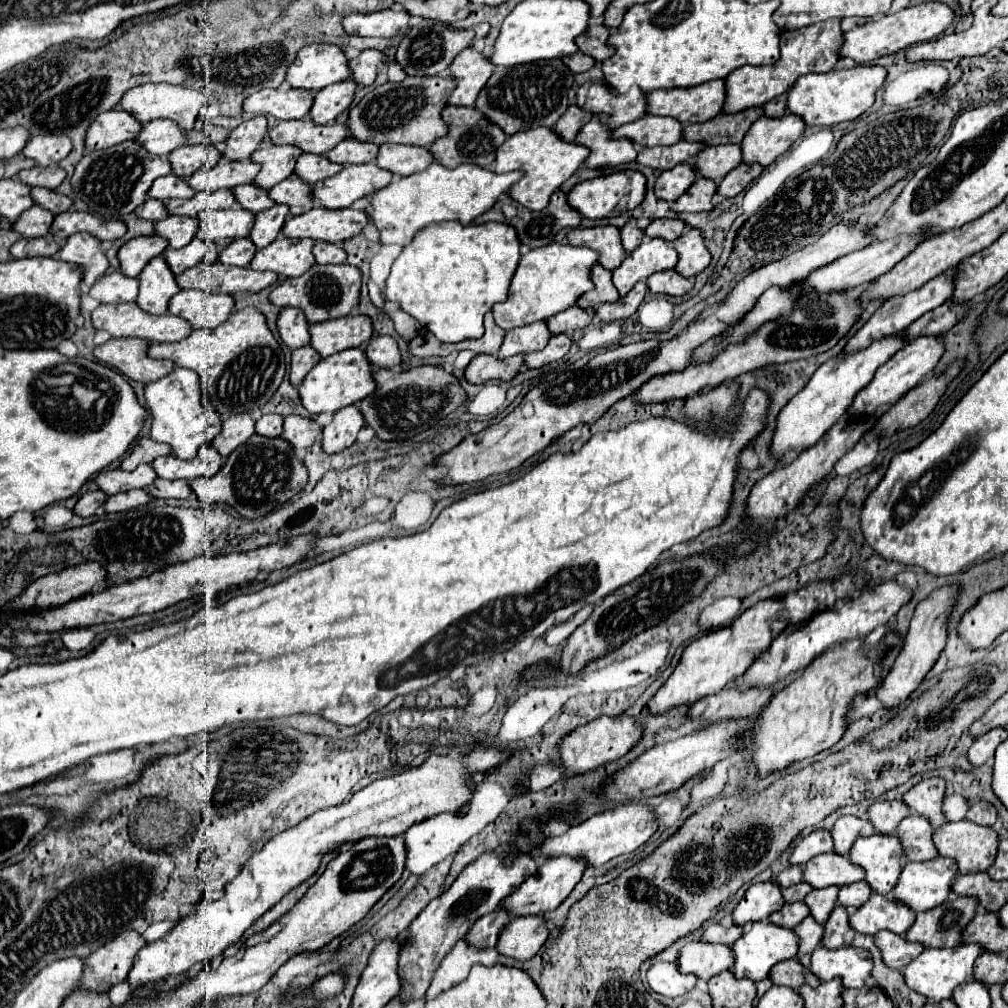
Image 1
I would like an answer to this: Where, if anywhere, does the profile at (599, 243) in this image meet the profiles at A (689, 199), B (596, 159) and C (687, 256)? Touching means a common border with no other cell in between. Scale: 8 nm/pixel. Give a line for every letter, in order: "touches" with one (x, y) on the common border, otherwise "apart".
A: apart
B: apart
C: apart

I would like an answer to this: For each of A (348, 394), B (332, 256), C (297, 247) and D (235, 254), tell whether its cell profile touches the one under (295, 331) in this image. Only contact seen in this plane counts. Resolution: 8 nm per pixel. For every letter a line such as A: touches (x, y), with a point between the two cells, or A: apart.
A: apart
B: apart
C: apart
D: apart

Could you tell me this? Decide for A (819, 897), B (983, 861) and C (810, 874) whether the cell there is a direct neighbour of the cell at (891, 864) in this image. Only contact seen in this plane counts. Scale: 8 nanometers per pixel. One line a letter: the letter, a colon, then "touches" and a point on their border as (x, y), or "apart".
A: apart
B: apart
C: touches (857, 866)

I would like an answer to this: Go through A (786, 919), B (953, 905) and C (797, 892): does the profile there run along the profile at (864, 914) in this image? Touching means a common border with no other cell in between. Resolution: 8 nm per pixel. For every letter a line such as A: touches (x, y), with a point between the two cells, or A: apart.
A: apart
B: touches (910, 926)
C: apart

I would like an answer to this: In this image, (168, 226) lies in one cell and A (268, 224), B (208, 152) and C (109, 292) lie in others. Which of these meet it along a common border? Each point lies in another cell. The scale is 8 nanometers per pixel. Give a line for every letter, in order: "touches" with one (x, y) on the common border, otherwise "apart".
A: apart
B: apart
C: apart

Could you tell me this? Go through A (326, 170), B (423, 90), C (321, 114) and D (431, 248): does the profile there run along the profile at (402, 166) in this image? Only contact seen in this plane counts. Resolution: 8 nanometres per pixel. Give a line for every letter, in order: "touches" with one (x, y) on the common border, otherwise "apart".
A: apart
B: touches (403, 144)
C: apart
D: apart

